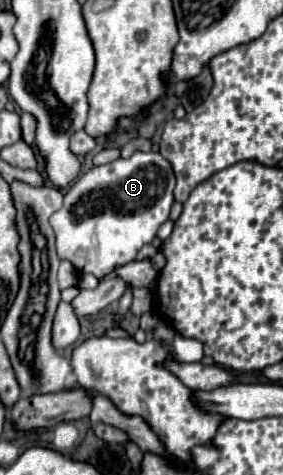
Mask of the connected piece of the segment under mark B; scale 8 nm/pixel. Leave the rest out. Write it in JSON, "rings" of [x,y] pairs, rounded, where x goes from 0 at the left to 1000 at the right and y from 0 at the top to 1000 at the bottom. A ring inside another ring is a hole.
{"rings":[[[473,320],[459,333],[417,333],[325,358],[339,362],[311,379],[311,400],[304,366],[290,366],[233,400],[226,434],[184,451],[177,472],[198,493],[205,543],[247,547],[276,577],[367,585],[417,560],[466,552],[488,526],[544,505],[565,472],[594,463],[622,375],[601,341],[558,320]],[[304,451],[325,459],[332,497],[304,497]]]}

